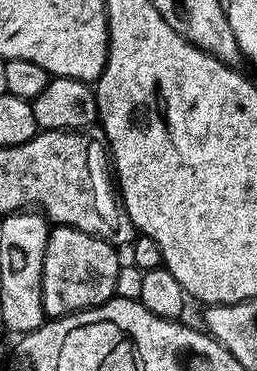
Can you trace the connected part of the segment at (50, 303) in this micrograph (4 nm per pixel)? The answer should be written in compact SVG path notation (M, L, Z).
M52 227L47 233L41 278L44 317L68 316L112 299L117 286L117 270L121 267L121 259L115 252L118 252L116 245L76 228Z

